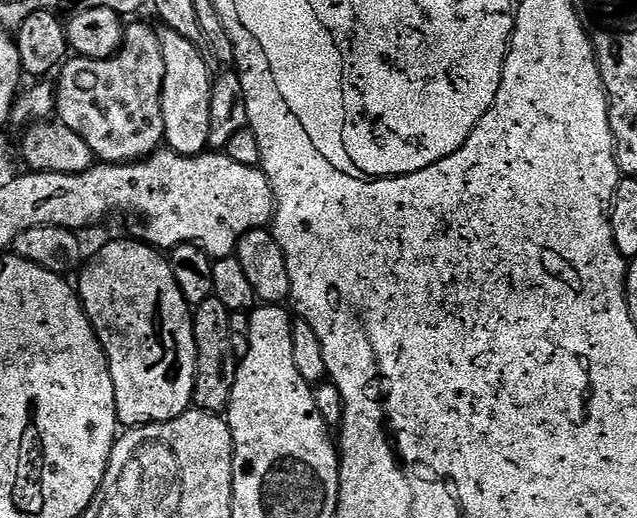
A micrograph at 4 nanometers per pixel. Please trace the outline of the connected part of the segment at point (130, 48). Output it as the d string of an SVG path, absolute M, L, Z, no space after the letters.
M131 24L127 25L124 33L124 43L119 52L114 56L108 56L105 60L91 60L85 56L76 56L69 59L67 63L59 69L60 84L55 85L56 89L56 111L59 123L70 126L90 146L93 157L97 161L106 164L131 164L134 160L144 160L151 156L164 144L164 123L162 122L162 90L164 89L164 79L166 78L166 62L162 62L162 46L160 45L160 33L154 27L148 24Z

